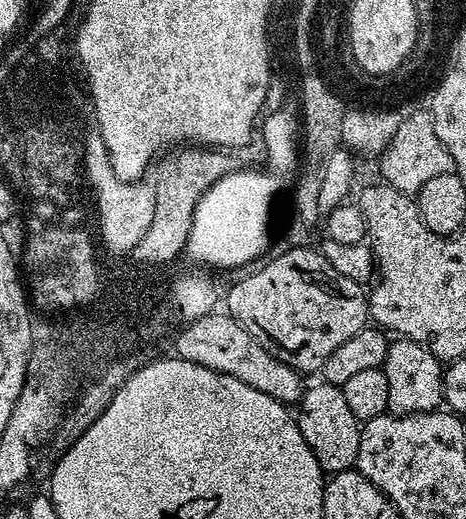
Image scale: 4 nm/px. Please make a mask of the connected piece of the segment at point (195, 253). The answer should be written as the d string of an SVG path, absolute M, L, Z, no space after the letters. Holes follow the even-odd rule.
M290 137L290 141L290 153L266 155L263 168L232 172L205 191L193 213L184 250L186 255L204 265L230 269L258 258L265 251L272 201L280 191L288 191L295 184L300 169L300 139ZM233 181L236 185L232 185Z

